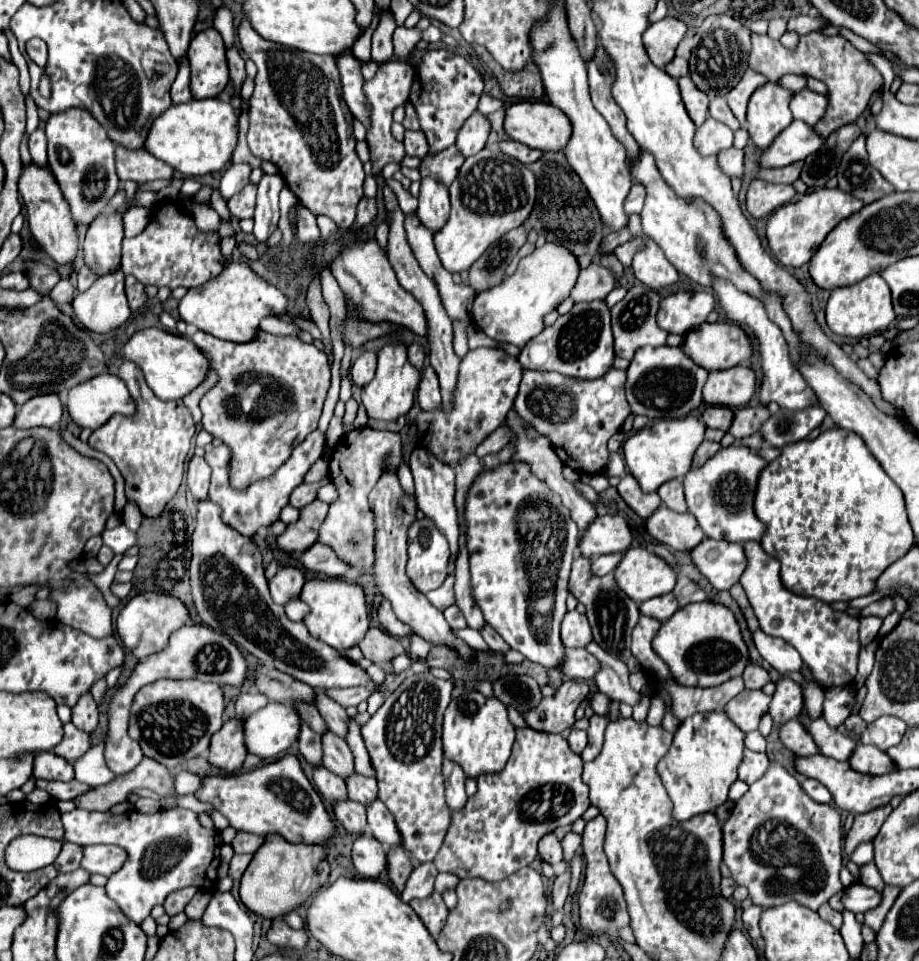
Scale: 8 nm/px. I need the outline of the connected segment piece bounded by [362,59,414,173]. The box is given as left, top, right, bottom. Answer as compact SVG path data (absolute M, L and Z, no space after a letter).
M390 59L388 63L380 63L376 75L370 81L364 81L364 87L362 87L364 89L364 97L366 97L368 105L370 105L370 127L366 129L366 143L370 147L372 173L378 173L388 163L400 163L402 157L406 155L404 145L392 137L390 125L392 125L394 107L398 107L398 105L408 101L412 79L414 79L414 67L410 63L398 61L398 59Z

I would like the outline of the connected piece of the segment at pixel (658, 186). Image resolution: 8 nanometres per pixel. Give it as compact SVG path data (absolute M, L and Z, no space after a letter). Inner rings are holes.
M640 149L638 159L634 163L630 163L630 175L634 179L634 183L644 185L646 189L646 199L644 199L644 209L642 209L642 231L644 235L648 235L656 245L662 247L662 251L666 253L666 257L670 259L670 263L684 273L686 277L690 277L694 283L702 285L702 287L710 287L712 285L712 275L730 279L736 287L740 287L742 291L760 297L760 283L744 271L744 267L740 265L734 249L728 245L728 241L724 239L724 235L720 233L720 217L718 213L706 205L704 201L696 201L696 203L686 203L684 199L680 199L662 179L652 155L648 155L648 151ZM702 237L706 241L706 253L702 255L696 249L696 239Z

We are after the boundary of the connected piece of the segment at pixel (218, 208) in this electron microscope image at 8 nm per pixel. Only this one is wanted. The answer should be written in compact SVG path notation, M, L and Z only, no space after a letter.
M218 189L212 193L212 207L214 207L214 211L220 215L220 217L224 217L224 221L232 221L232 215L230 215L230 211L228 211L228 207L226 207L226 201L220 197L220 193L218 193Z

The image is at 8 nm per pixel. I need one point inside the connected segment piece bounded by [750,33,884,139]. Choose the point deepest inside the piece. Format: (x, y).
(852, 79)

